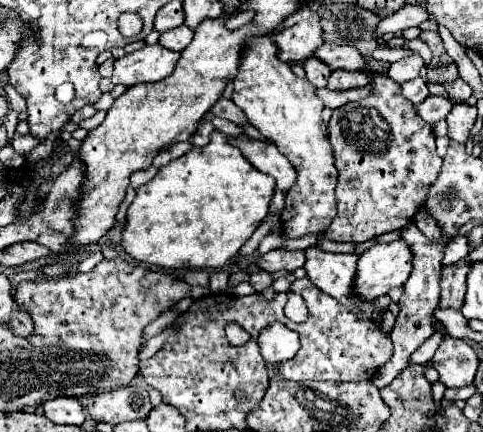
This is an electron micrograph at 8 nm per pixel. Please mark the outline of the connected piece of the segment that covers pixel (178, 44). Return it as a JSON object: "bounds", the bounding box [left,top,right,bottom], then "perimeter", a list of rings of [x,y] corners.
{"bounds":[159,25,193,51],"perimeter":[[[181,25],[181,27],[175,27],[173,31],[161,33],[159,43],[171,51],[183,51],[191,43],[191,39],[193,39],[193,31],[187,25]]]}

